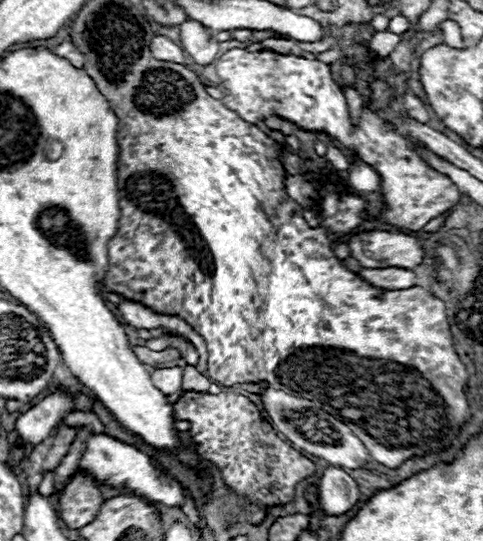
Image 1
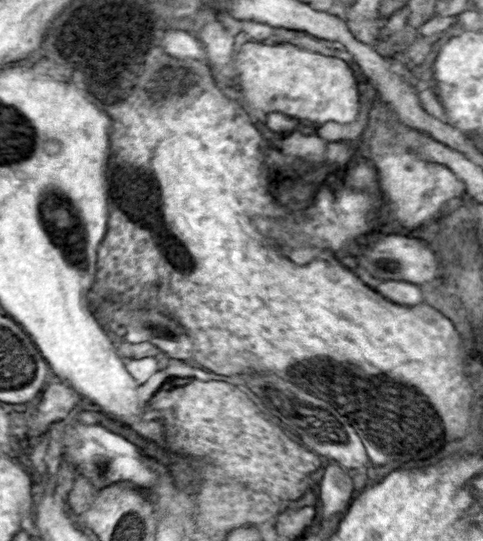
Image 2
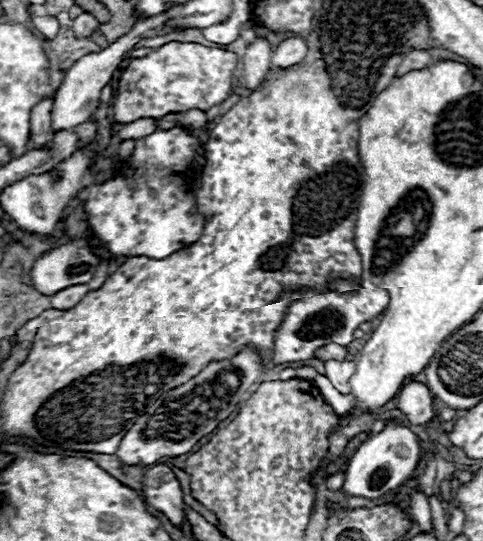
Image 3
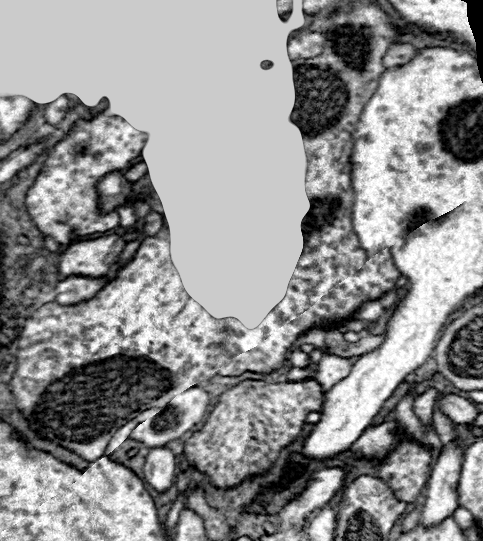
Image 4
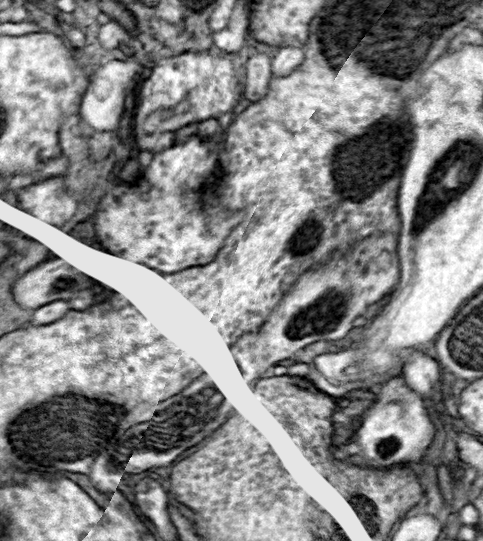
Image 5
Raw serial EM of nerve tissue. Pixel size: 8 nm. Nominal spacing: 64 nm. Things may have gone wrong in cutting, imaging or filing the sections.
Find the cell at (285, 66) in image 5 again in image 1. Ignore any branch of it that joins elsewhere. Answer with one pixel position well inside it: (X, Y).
(162, 49)

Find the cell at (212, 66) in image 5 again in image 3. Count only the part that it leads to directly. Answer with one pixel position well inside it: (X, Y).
(183, 75)

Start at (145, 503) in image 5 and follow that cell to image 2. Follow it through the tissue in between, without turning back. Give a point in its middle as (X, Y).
(337, 488)

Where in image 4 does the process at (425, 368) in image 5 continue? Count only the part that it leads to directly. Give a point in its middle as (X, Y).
(462, 412)

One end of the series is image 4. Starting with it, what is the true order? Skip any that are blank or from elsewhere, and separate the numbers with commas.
4, 1, 2, 3, 5

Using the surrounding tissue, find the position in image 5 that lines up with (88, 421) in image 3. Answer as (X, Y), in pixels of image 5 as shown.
(60, 439)

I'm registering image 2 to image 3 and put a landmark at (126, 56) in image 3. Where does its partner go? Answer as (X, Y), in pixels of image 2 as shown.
(353, 59)

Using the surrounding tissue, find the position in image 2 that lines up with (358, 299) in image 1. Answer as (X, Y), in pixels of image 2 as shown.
(373, 311)

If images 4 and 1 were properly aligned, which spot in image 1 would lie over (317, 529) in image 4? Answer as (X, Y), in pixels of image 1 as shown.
(182, 536)

